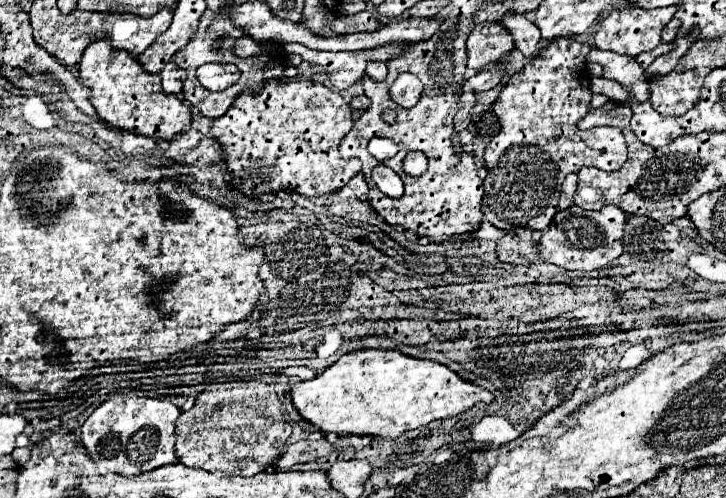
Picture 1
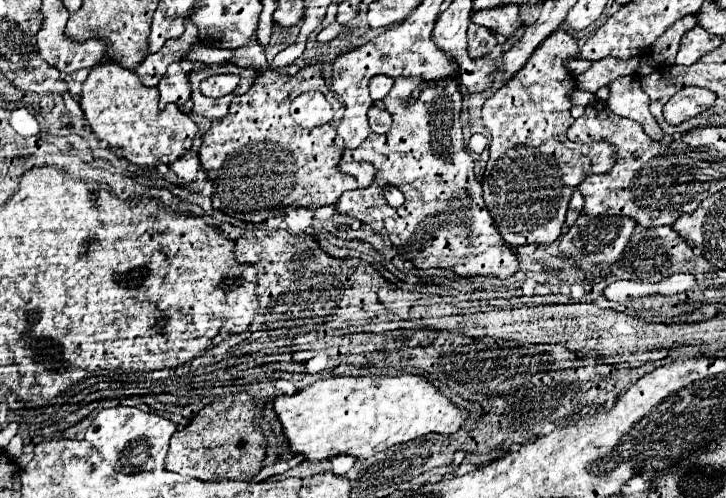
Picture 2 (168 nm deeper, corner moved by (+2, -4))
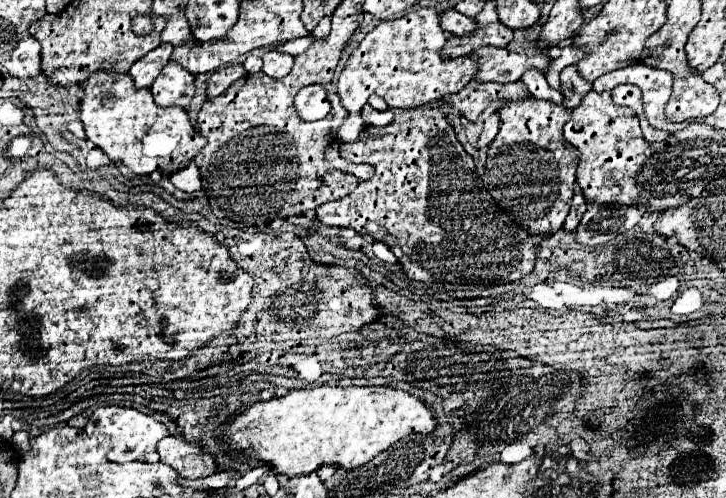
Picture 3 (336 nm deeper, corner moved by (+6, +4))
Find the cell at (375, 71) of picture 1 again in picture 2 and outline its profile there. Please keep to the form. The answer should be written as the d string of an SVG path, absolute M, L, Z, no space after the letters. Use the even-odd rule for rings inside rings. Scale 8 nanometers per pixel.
M377 75L377 79L373 77L373 81L369 83L371 99L373 99L373 101L383 101L383 99L387 97L387 93L391 91L391 87L393 87L393 79L381 77L381 75Z

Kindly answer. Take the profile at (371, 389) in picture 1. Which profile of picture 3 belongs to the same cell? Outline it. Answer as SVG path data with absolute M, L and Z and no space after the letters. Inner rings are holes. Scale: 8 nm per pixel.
M389 385L379 387L311 387L311 389L293 389L285 397L273 397L269 401L253 403L245 413L241 413L227 429L225 441L231 449L243 451L247 455L257 455L273 467L275 475L309 475L321 465L333 463L343 469L353 469L365 465L369 459L377 457L389 445L399 441L409 433L431 433L437 427L437 417L431 407L427 407L419 397L403 389L393 389Z

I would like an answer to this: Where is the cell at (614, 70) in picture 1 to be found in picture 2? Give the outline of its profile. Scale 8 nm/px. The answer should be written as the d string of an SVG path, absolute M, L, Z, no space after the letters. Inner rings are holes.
M627 75L609 85L611 95L607 99L611 111L619 117L629 117L637 123L641 123L643 131L653 139L653 141L663 141L665 133L649 113L649 97L639 85L639 75Z

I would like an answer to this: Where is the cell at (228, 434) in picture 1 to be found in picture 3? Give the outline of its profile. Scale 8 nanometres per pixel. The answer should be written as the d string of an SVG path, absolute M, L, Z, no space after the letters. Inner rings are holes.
M167 435L157 443L157 451L159 451L161 463L173 467L181 477L187 477L187 479L201 479L217 471L215 457L199 441L185 441L185 437L181 435Z

